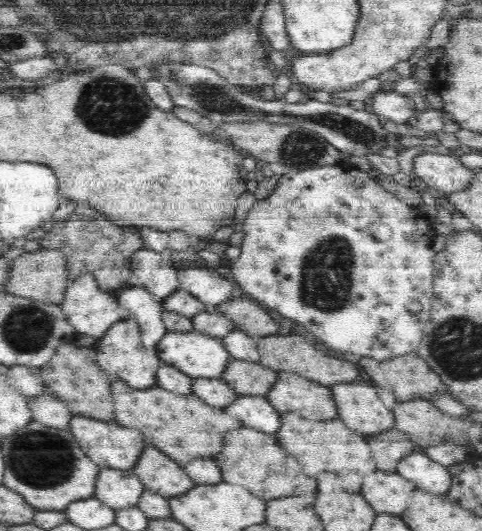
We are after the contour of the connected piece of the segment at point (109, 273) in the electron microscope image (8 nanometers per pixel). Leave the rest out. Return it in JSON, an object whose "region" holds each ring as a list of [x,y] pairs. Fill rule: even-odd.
{"region":[[[80,206],[68,220],[56,222],[53,228],[38,241],[42,249],[60,251],[65,255],[68,262],[67,276],[71,281],[76,281],[80,276],[90,273],[101,289],[114,292],[130,285],[132,254],[144,249],[138,228],[120,230],[104,214],[88,206]]]}

